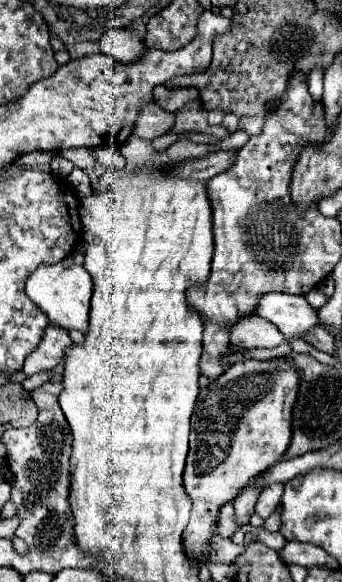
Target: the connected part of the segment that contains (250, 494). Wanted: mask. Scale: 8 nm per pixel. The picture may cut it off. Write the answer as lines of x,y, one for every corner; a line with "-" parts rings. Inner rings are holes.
247,491
247,495
237,495
235,501
233,501
233,507
235,507
235,523
239,527
247,525
251,515
253,515
253,507
255,507
255,501
257,501
257,495
259,491

